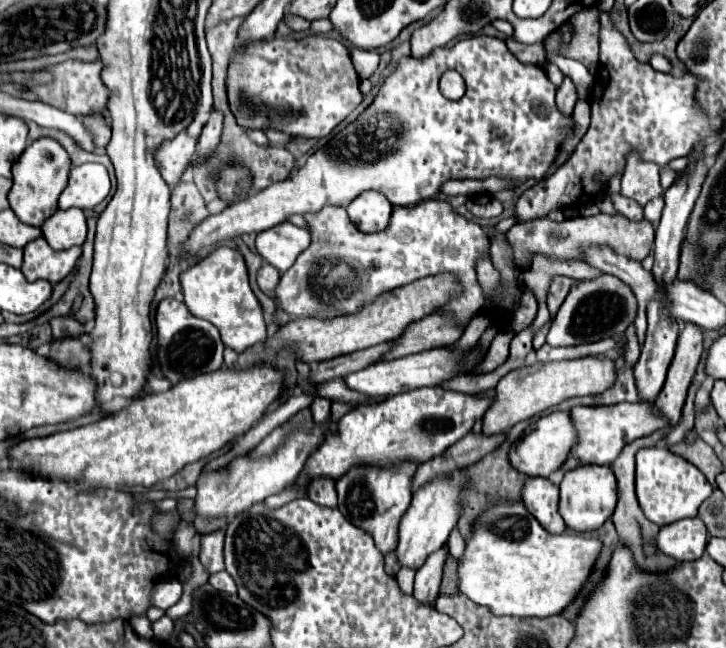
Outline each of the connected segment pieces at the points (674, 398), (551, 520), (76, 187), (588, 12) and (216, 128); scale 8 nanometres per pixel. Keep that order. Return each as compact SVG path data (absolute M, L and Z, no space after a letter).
M684 322L676 344L676 354L668 370L668 378L656 398L656 408L668 418L670 426L676 426L682 416L686 390L694 378L702 352L702 330L692 322Z
M528 478L524 486L524 504L528 512L552 534L566 530L564 520L558 512L558 486L548 478Z
M82 164L70 170L70 180L68 186L64 188L64 192L60 194L60 210L68 210L72 206L76 208L94 208L96 204L100 204L110 192L110 178L108 178L108 170L102 164Z
M586 8L580 10L576 16L572 16L574 34L570 44L560 44L558 54L564 58L572 58L582 62L588 70L598 64L598 8Z
M212 110L208 124L202 130L202 136L200 136L200 142L198 142L198 154L196 154L198 158L194 158L194 162L208 158L212 154L214 146L220 140L220 134L222 134L222 114L218 110Z

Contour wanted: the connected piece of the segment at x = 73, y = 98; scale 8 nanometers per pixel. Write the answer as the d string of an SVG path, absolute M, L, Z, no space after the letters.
M66 60L62 64L56 64L56 66L50 66L48 68L52 74L54 74L54 82L50 84L40 84L36 86L32 92L38 96L40 102L46 102L46 104L52 104L68 114L74 114L74 116L86 116L86 114L92 114L92 112L104 112L106 110L106 102L108 102L108 90L100 78L100 70L102 70L102 64L100 60L96 62L80 62L80 60Z

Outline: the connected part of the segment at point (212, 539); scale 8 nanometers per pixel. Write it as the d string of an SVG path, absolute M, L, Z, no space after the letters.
M216 530L202 536L200 542L200 562L206 566L210 574L216 574L224 570L224 558L222 558L222 544L224 544L224 532Z

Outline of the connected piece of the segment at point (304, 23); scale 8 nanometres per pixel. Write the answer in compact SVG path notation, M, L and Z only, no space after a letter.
M286 14L286 24L288 24L292 30L298 30L298 32L308 32L308 30L310 30L310 22L308 22L308 20L298 18L298 16L292 16L292 14Z

